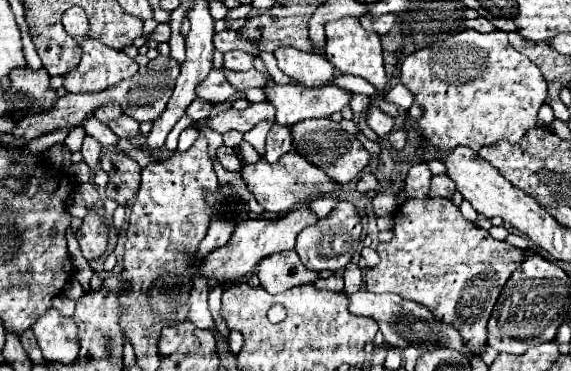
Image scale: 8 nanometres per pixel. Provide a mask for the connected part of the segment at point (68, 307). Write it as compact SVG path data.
M64 295L54 297L54 299L52 299L52 307L58 309L58 311L60 311L62 315L66 315L66 317L72 317L72 313L74 313L74 301L68 299L68 297L64 297Z

